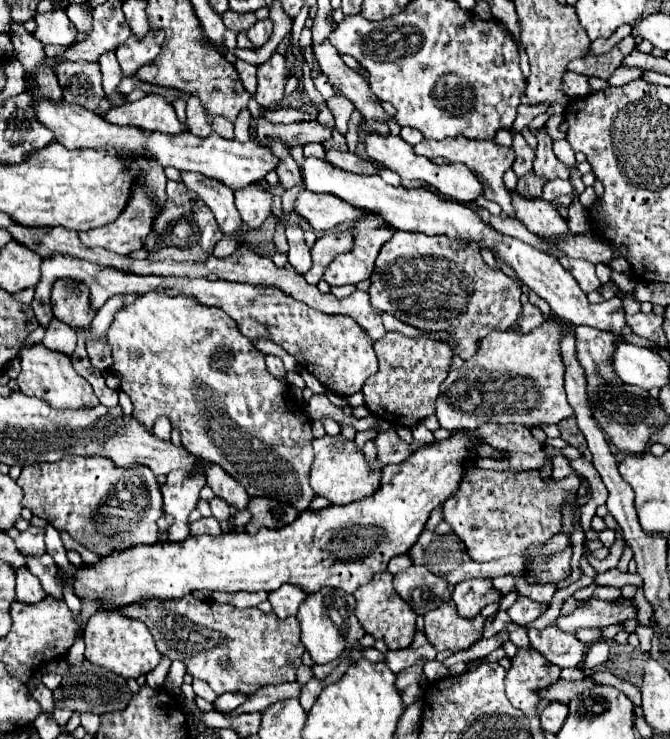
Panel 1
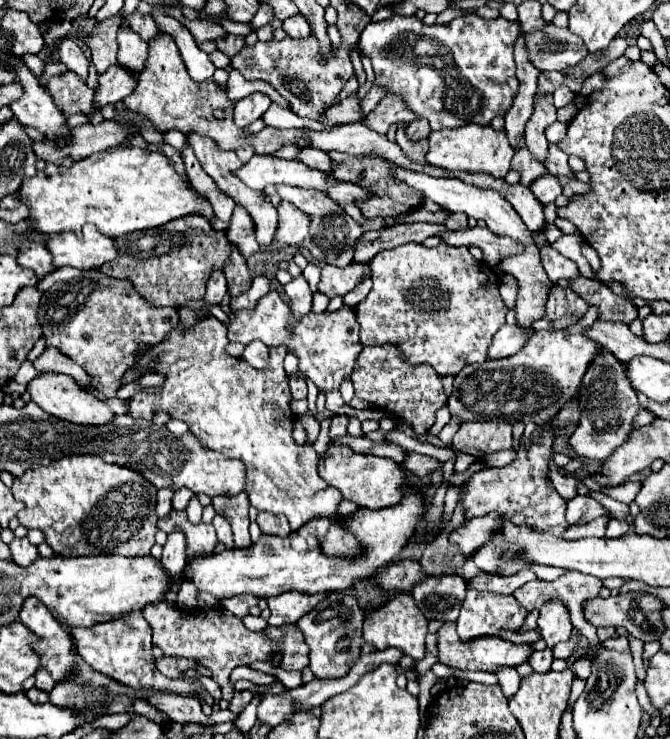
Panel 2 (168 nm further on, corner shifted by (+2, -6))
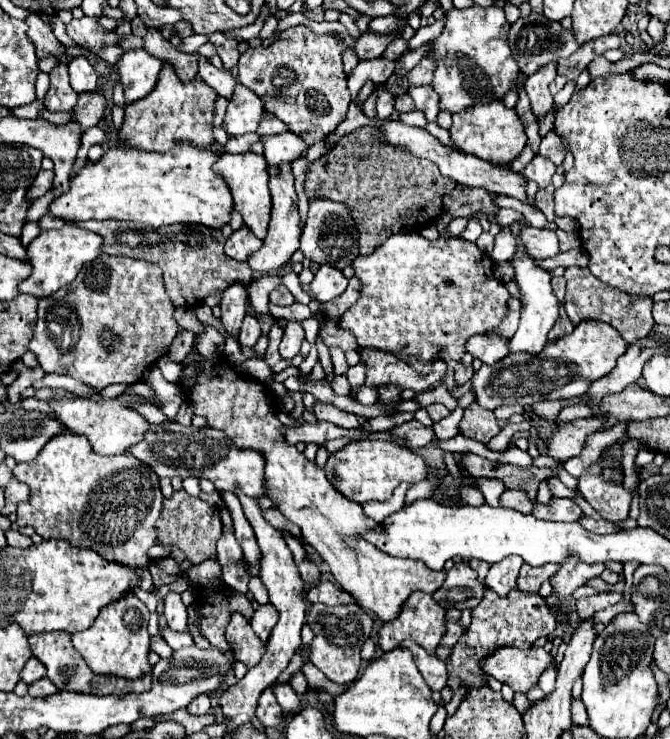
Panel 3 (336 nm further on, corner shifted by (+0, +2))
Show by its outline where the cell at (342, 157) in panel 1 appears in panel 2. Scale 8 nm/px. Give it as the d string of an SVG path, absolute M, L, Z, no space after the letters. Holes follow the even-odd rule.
M304 148L296 160L304 162L304 164L310 166L310 168L322 170L322 172L334 172L334 162L332 162L332 158L330 158L326 152L316 150L316 148Z

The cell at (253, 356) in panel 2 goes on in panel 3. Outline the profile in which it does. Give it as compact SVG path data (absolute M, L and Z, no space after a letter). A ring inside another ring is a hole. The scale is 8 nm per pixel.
M246 316L242 322L242 330L240 330L240 346L252 348L260 338L260 322L254 316Z

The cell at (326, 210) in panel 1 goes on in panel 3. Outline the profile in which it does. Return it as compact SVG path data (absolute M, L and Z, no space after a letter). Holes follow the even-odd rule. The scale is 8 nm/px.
M282 162L278 166L280 166L280 174L276 174L276 178L270 178L272 220L268 226L268 234L264 238L262 248L248 256L248 266L260 274L268 274L268 272L274 272L274 270L286 266L290 262L292 254L300 246L300 214L298 214L298 206L296 206L298 196L296 196L296 190L292 186L292 164Z

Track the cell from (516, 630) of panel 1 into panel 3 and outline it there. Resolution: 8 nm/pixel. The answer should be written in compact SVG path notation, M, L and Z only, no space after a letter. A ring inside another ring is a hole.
M548 668L548 670L540 676L538 686L540 686L540 690L542 690L544 694L550 694L550 690L554 688L554 682L556 682L556 668Z

